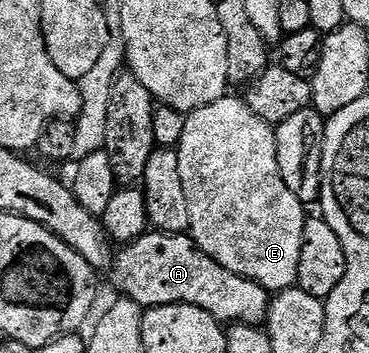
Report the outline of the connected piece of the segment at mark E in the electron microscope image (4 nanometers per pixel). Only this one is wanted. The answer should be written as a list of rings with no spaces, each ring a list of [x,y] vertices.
[[[225,95],[205,107],[195,109],[186,114],[185,132],[181,134],[181,143],[177,147],[179,166],[181,167],[181,187],[185,187],[185,203],[189,203],[189,236],[196,247],[205,255],[209,255],[221,267],[233,271],[239,277],[249,279],[268,291],[282,291],[290,289],[299,280],[299,264],[301,263],[301,243],[303,242],[303,228],[307,222],[305,206],[299,202],[297,195],[285,187],[285,179],[281,179],[281,171],[277,167],[277,143],[275,129],[262,121],[255,112],[247,106],[246,100],[239,101],[232,95]]]

